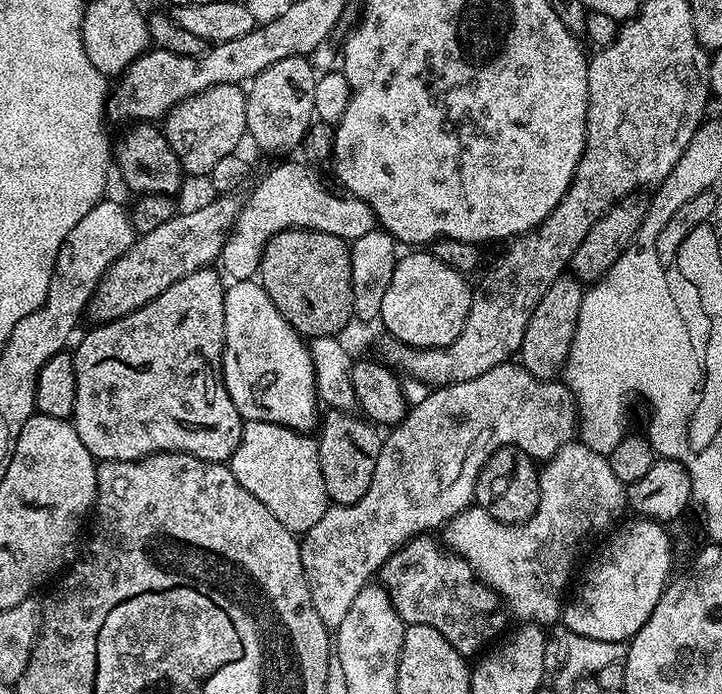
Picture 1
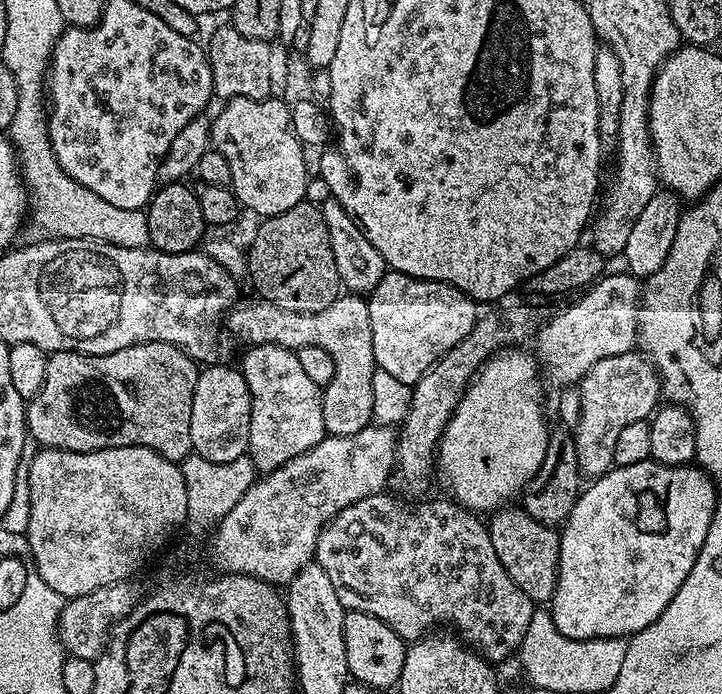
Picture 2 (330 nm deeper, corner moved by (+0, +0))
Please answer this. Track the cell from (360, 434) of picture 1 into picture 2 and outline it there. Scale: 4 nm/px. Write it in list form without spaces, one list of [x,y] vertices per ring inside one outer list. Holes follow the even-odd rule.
[[[341,294],[326,310],[314,314],[298,314],[253,298],[249,304],[237,303],[226,317],[226,328],[233,332],[244,346],[263,344],[278,338],[285,348],[322,346],[334,362],[334,378],[322,389],[322,422],[329,436],[349,436],[373,423],[373,379],[377,370],[374,358],[374,334],[370,334],[368,301],[360,294]]]

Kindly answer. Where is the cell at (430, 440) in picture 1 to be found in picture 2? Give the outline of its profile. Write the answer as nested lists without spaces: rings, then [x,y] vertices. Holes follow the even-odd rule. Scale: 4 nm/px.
[[[633,350],[602,358],[602,362],[590,366],[578,387],[582,398],[582,414],[574,425],[578,466],[585,477],[595,478],[613,467],[618,433],[630,422],[648,420],[656,411],[662,400],[662,381],[651,359]]]

